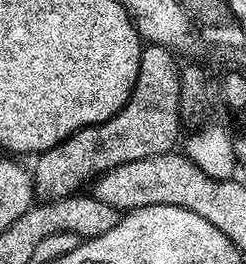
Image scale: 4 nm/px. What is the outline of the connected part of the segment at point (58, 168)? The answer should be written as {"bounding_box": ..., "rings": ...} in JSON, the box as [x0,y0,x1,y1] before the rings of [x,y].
{"bounding_box":[32,45,180,200],"rings":[[[143,45],[140,56],[140,72],[136,76],[136,84],[132,88],[130,98],[107,122],[98,126],[85,126],[68,136],[60,144],[50,150],[43,150],[33,159],[32,177],[34,193],[39,199],[53,200],[69,198],[77,195],[81,186],[89,187],[91,183],[118,165],[129,164],[132,161],[143,160],[145,157],[169,153],[178,145],[178,130],[180,131],[180,62],[174,59],[175,51],[164,46]]]}

